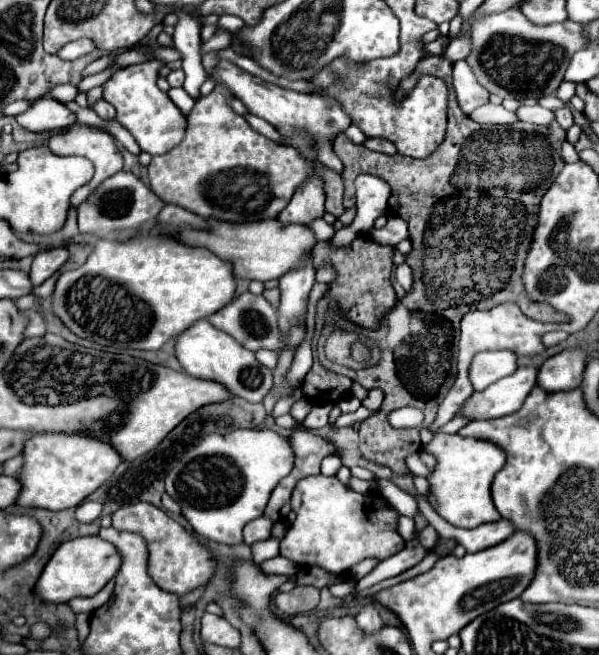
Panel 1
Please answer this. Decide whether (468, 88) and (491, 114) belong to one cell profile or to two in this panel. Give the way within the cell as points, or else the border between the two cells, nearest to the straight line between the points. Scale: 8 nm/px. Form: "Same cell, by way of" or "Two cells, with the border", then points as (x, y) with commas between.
Two cells, with the border (468, 115), (470, 112), (473, 112), (476, 108), (478, 108), (478, 106), (483, 106), (484, 104), (487, 104), (489, 101)

